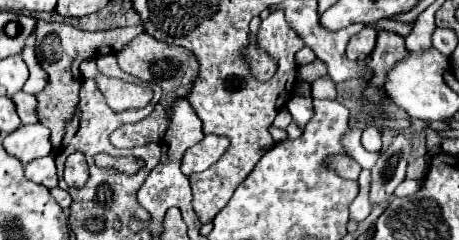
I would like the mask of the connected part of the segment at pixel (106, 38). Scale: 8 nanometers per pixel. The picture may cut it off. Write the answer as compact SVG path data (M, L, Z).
M37 22L37 60L43 66L43 70L49 74L49 88L37 94L37 112L39 112L39 122L51 130L51 142L53 150L57 152L63 134L65 134L65 124L73 118L75 106L79 104L79 88L81 88L81 74L79 74L79 64L89 58L99 58L103 54L117 54L133 42L135 36L139 36L145 28L143 26L127 26L127 28L115 28L115 30L103 30L103 32L85 32L69 24L59 24L59 22Z

